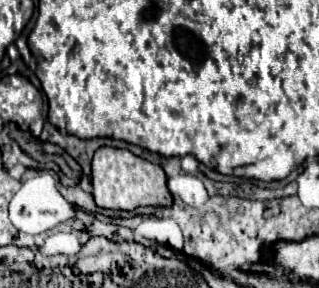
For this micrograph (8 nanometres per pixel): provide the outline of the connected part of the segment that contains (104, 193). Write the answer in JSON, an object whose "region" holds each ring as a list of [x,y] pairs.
{"region":[[[98,148],[92,158],[92,196],[96,206],[110,210],[134,210],[138,206],[170,206],[172,194],[166,188],[166,174],[162,166],[152,164],[130,150]]]}

